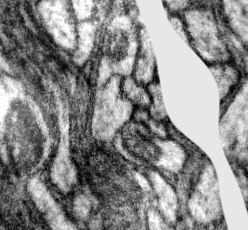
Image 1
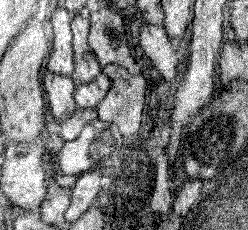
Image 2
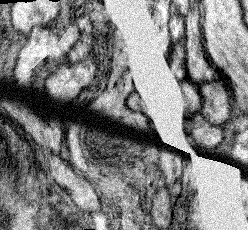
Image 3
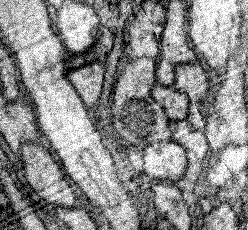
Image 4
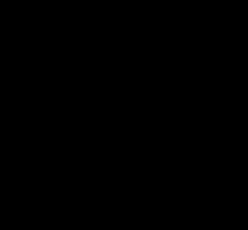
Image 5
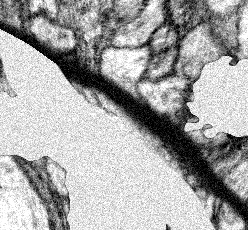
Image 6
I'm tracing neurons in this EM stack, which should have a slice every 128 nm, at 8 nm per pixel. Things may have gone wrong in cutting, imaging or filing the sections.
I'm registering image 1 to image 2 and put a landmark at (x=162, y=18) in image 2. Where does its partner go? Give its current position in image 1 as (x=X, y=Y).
(x=72, y=28)

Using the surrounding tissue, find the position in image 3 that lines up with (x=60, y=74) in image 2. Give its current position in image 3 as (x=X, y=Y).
(x=208, y=78)

